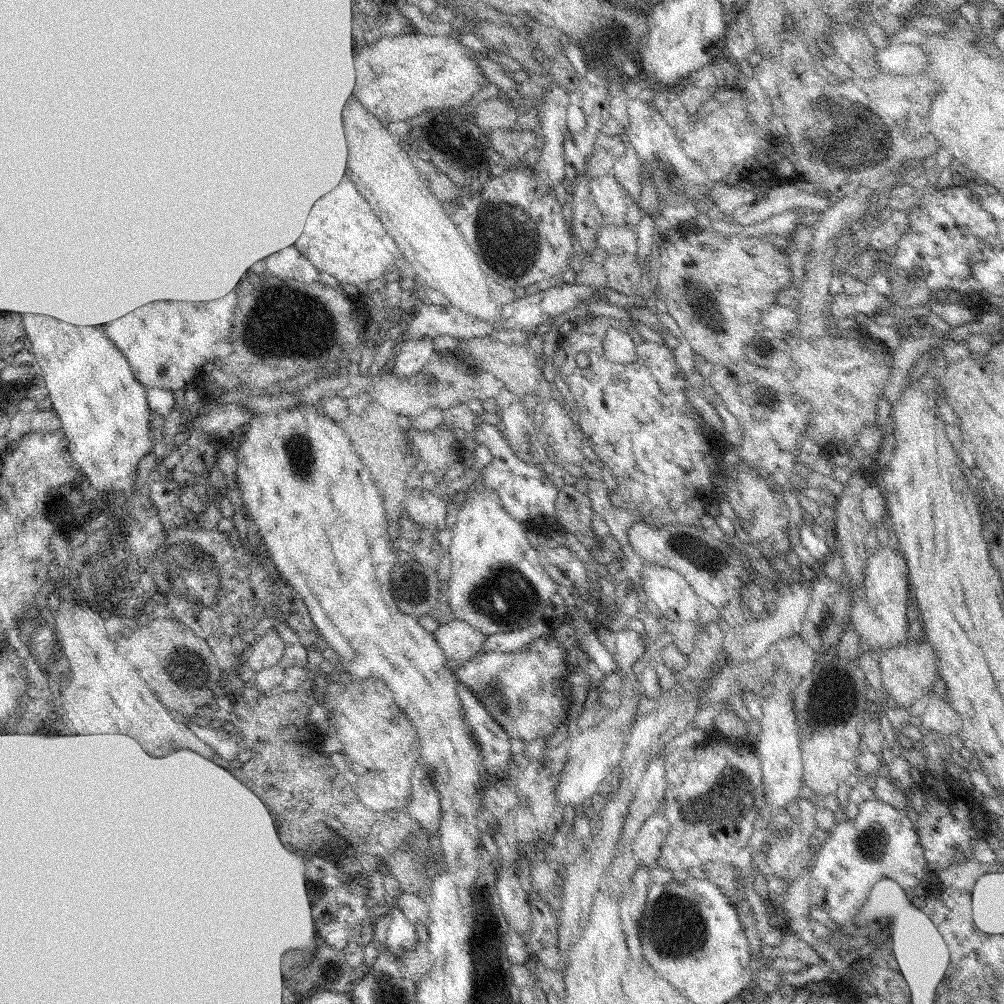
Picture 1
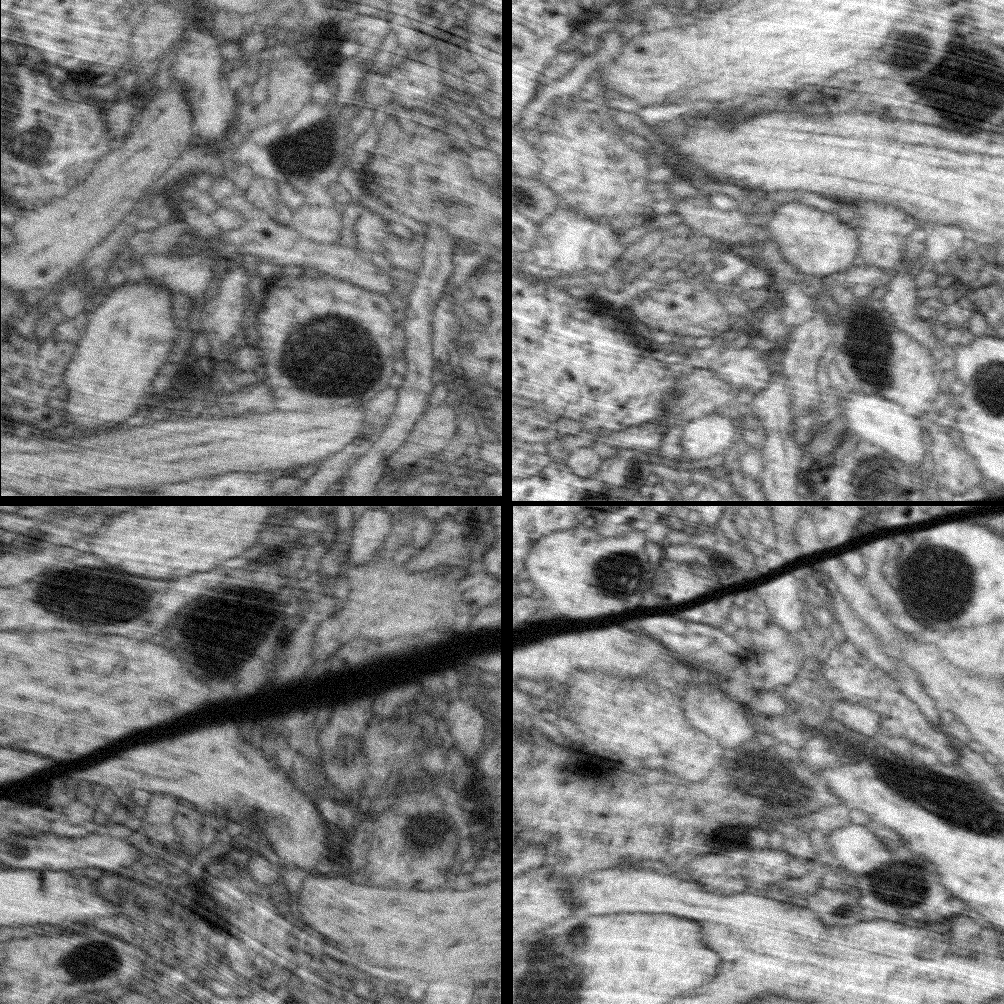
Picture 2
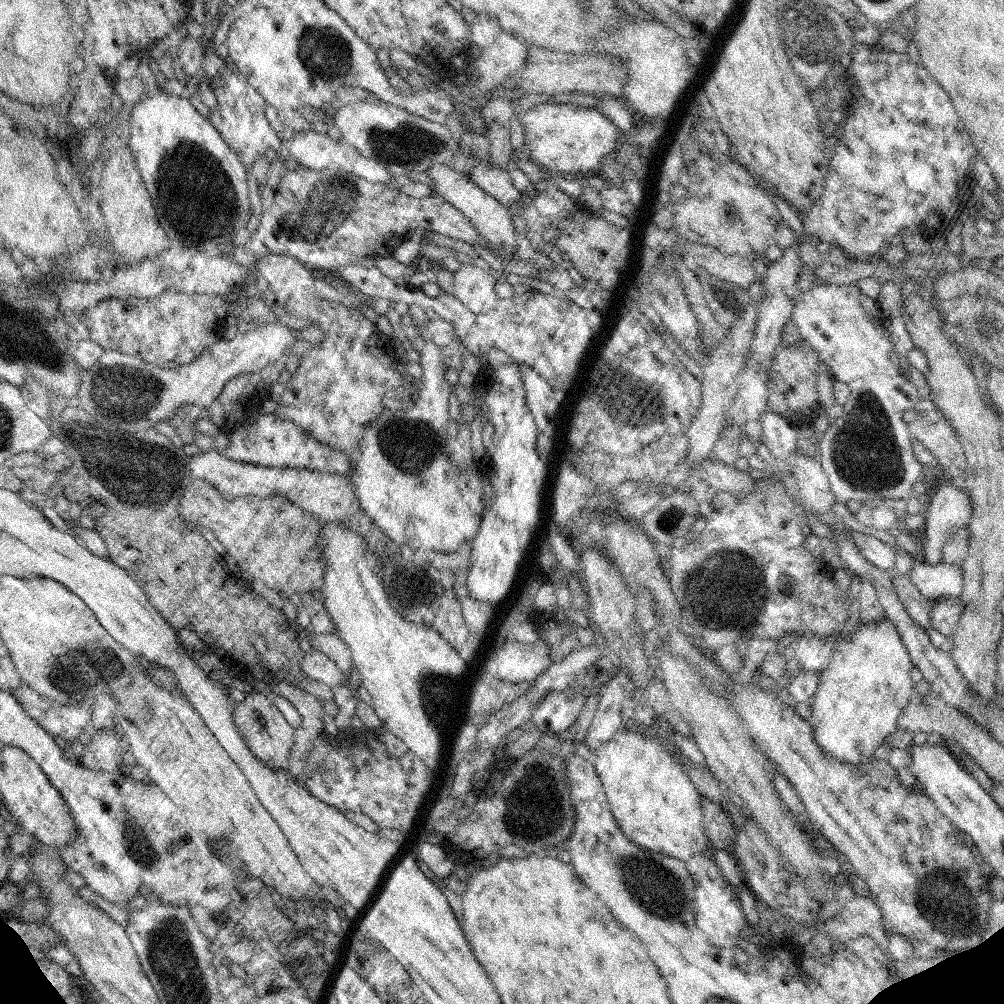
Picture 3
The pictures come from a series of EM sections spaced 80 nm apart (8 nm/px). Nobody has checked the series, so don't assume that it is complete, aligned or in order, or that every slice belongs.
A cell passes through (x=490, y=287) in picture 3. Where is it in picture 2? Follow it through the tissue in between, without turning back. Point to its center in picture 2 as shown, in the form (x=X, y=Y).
(x=710, y=436)

